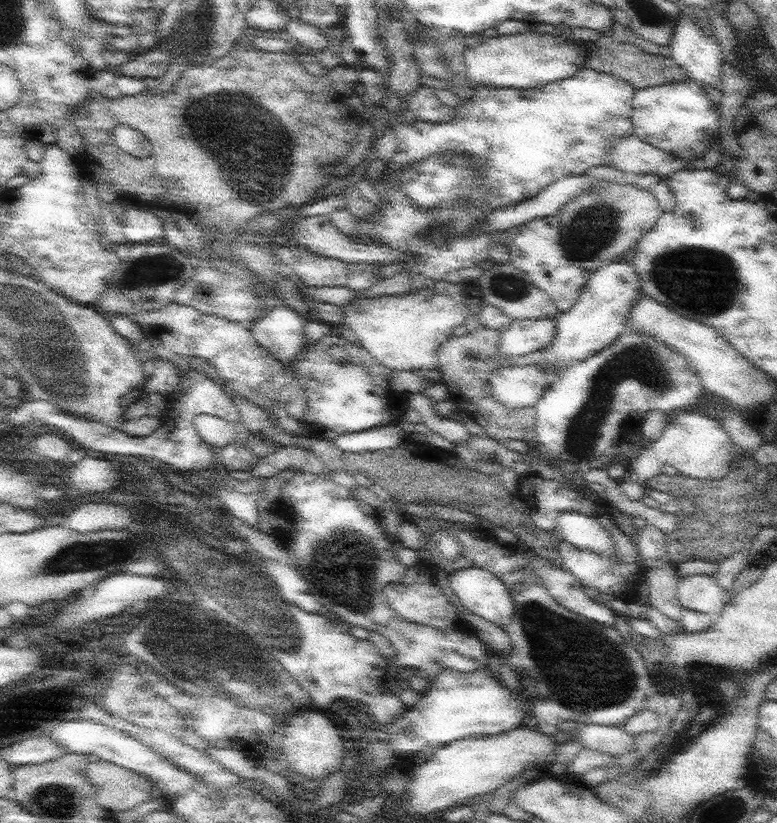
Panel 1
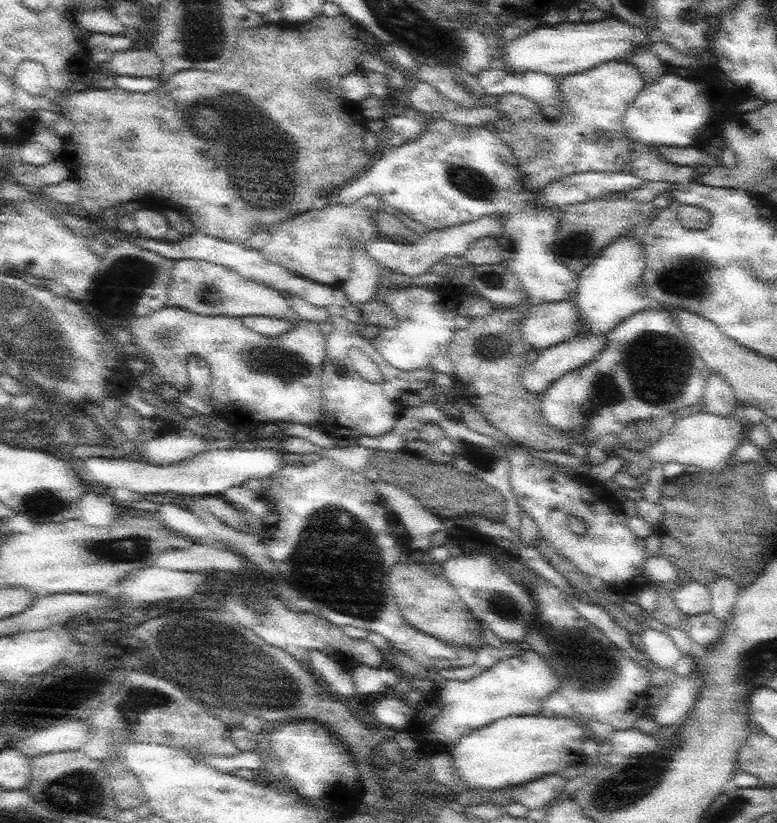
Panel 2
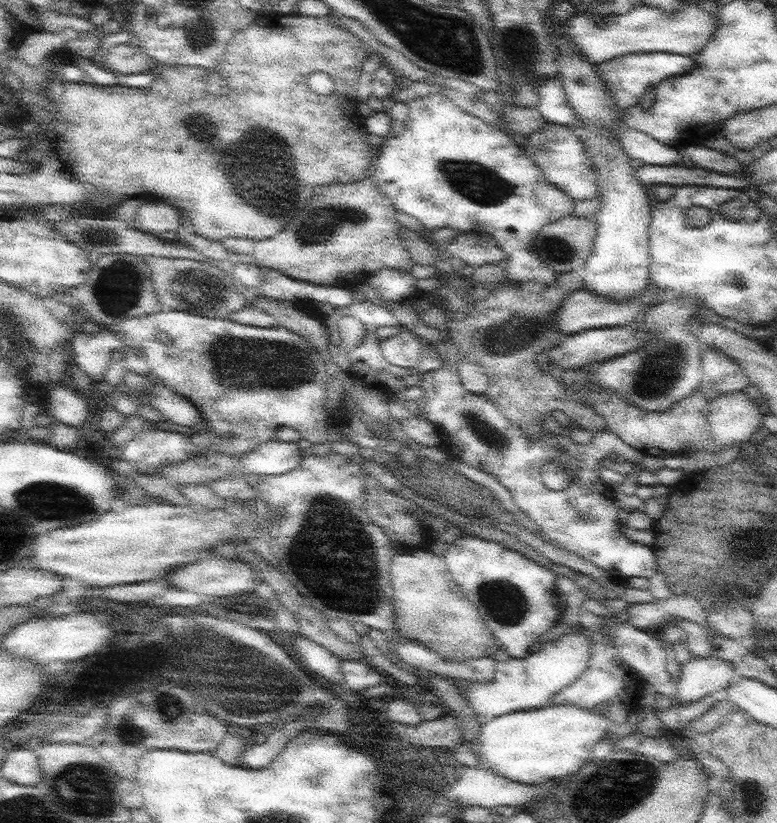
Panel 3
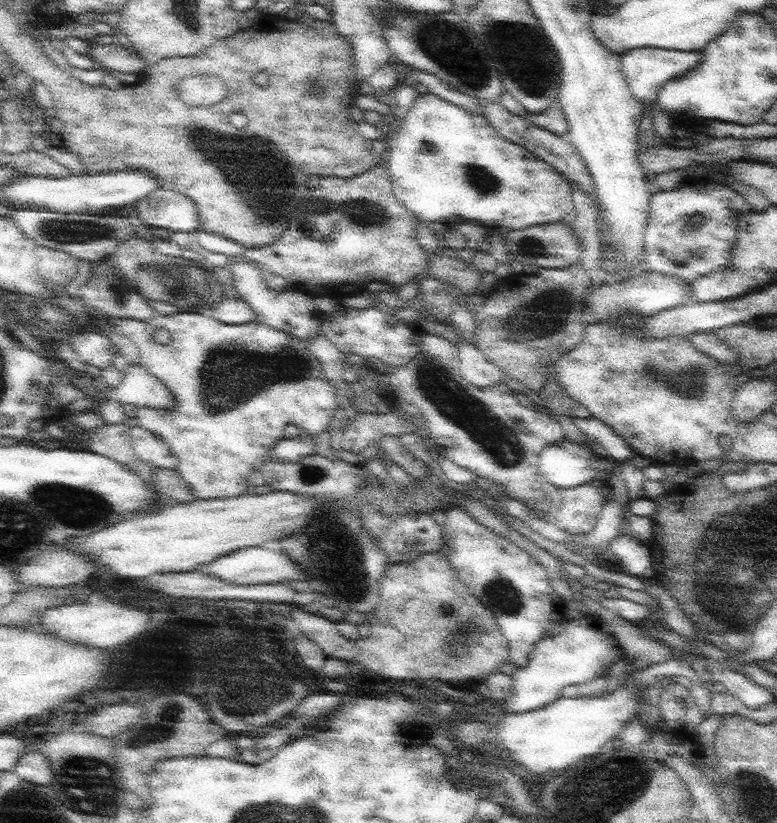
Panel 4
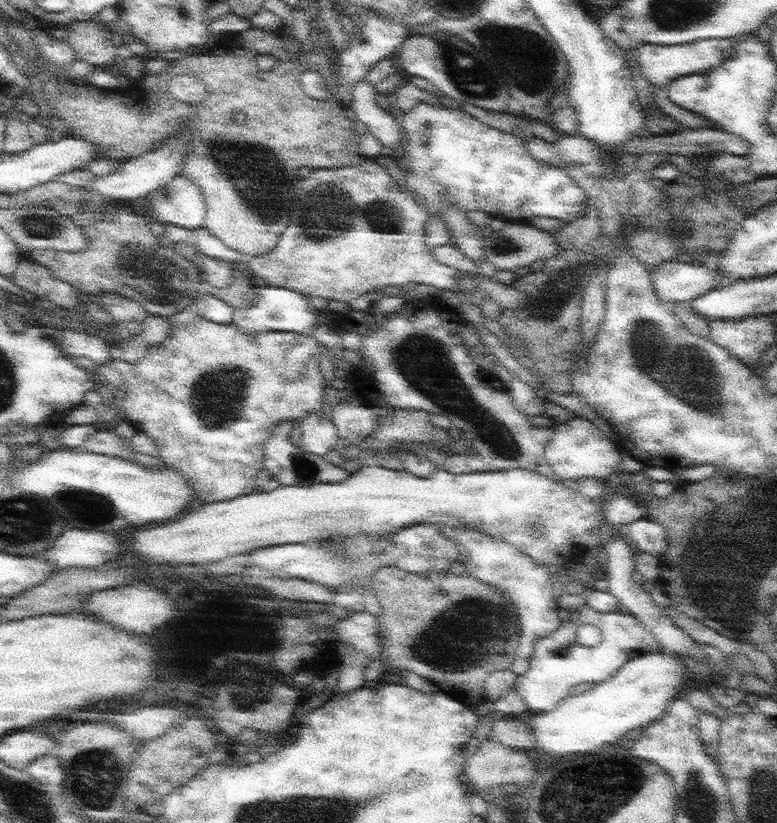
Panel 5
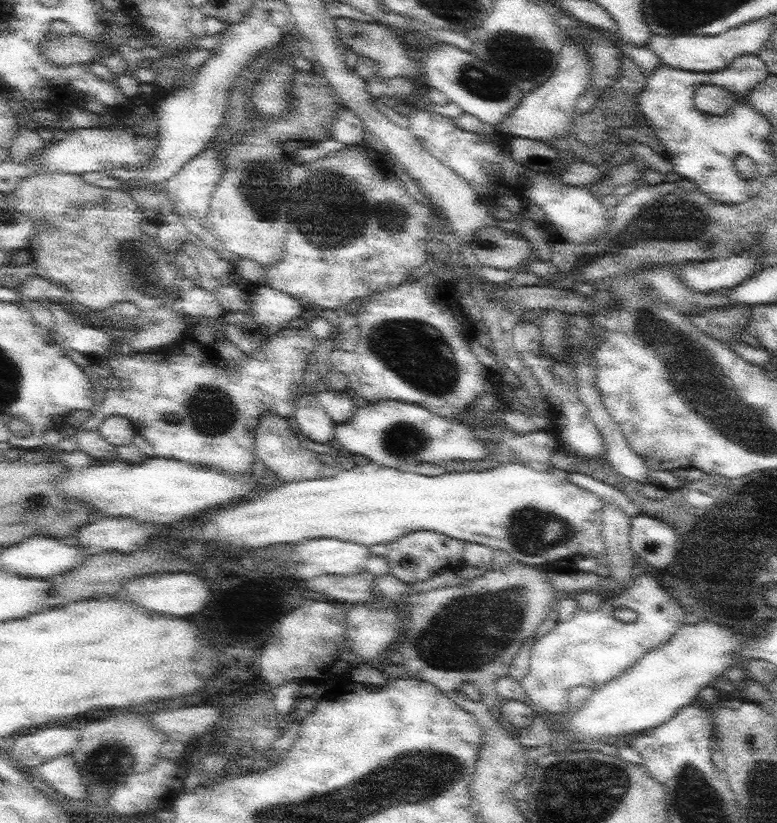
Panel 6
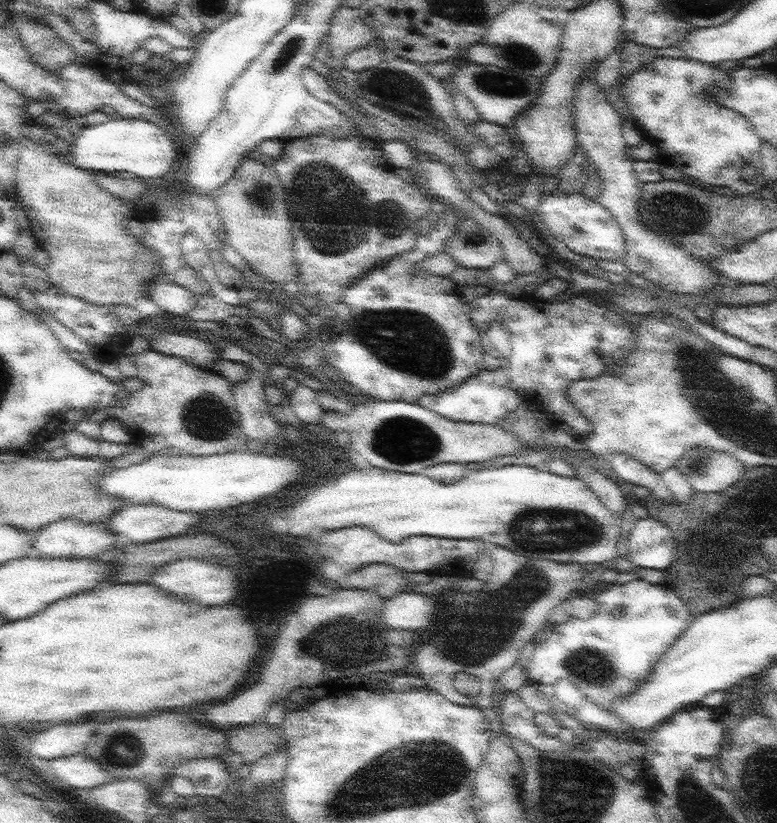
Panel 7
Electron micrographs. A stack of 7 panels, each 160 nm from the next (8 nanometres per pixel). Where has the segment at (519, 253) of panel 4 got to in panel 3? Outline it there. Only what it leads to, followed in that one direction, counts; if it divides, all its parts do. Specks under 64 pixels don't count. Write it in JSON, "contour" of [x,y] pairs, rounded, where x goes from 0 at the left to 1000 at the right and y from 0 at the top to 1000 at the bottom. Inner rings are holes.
{"contour":[[[734,261],[699,275],[699,278],[687,288],[686,301],[689,303],[686,305],[692,307],[698,318],[718,332],[748,330],[763,307],[767,286],[766,262],[754,265]]]}

